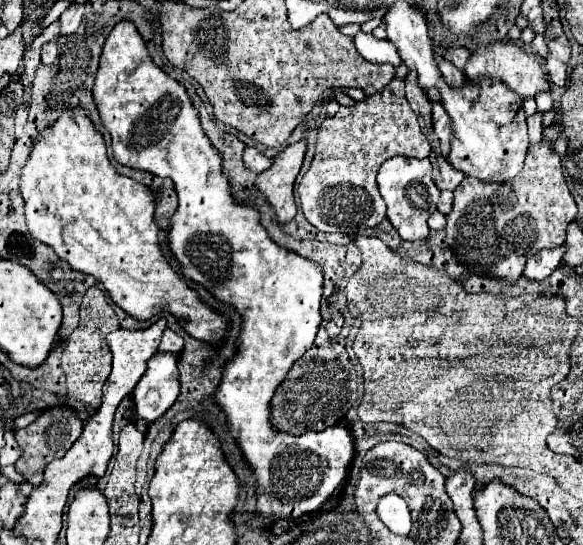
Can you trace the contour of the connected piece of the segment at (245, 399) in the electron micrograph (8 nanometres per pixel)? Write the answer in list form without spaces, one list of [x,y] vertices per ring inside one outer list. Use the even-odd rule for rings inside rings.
[[[120,21],[112,33],[108,35],[106,39],[106,45],[104,45],[104,51],[102,51],[102,57],[100,57],[100,67],[98,67],[98,73],[96,73],[96,85],[94,85],[94,101],[96,101],[96,107],[98,107],[98,113],[102,117],[102,123],[104,127],[108,129],[108,133],[112,135],[112,151],[114,151],[114,159],[120,163],[120,165],[126,165],[126,167],[132,167],[132,169],[142,169],[142,171],[148,171],[148,173],[156,173],[158,177],[170,177],[174,181],[174,187],[176,187],[176,193],[178,193],[178,209],[174,213],[174,219],[170,223],[170,233],[168,233],[168,239],[170,239],[170,249],[174,253],[174,257],[178,259],[178,263],[182,265],[182,273],[186,279],[192,279],[200,285],[204,285],[214,297],[216,301],[220,303],[228,303],[232,305],[240,315],[242,315],[242,331],[240,331],[240,337],[238,337],[238,353],[234,355],[232,361],[228,361],[224,365],[224,377],[222,377],[222,383],[216,391],[216,403],[222,407],[222,411],[226,413],[226,419],[228,419],[228,429],[230,433],[234,435],[234,439],[238,441],[240,449],[244,451],[248,463],[252,465],[254,469],[254,475],[258,479],[258,513],[262,517],[272,517],[272,519],[298,519],[306,513],[314,513],[318,511],[330,497],[332,493],[336,491],[336,487],[346,479],[348,475],[348,469],[350,469],[350,463],[354,459],[354,437],[352,437],[352,431],[344,425],[334,425],[326,431],[320,431],[320,433],[314,433],[314,431],[308,431],[306,435],[300,435],[300,437],[294,437],[290,433],[280,433],[272,427],[270,423],[270,399],[276,391],[276,387],[282,383],[282,379],[286,377],[286,373],[290,371],[290,367],[294,365],[296,359],[300,359],[314,343],[314,337],[316,337],[316,331],[320,327],[320,299],[322,299],[322,283],[324,283],[324,277],[322,277],[322,269],[310,261],[310,259],[304,259],[288,249],[284,249],[282,245],[274,243],[268,235],[268,231],[262,227],[260,223],[260,213],[258,209],[250,207],[250,205],[244,205],[244,203],[234,203],[234,197],[230,195],[230,181],[224,177],[222,173],[222,155],[212,147],[210,139],[206,137],[206,133],[202,131],[200,127],[200,119],[198,119],[198,111],[194,109],[184,85],[180,85],[178,81],[174,81],[172,77],[168,77],[162,69],[158,69],[154,65],[154,61],[150,59],[148,55],[148,49],[138,33],[138,29],[130,23],[130,21]]]

